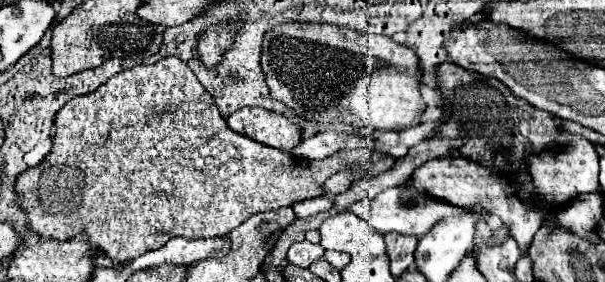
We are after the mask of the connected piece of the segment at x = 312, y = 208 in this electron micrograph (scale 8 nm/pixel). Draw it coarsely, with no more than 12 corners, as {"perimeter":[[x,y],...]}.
{"perimeter":[[323,197],[295,203],[297,217],[323,211]]}

